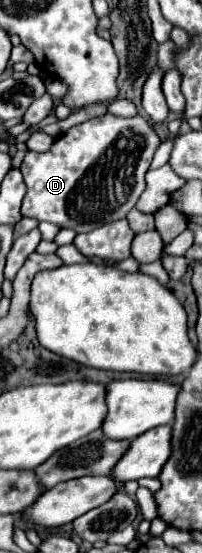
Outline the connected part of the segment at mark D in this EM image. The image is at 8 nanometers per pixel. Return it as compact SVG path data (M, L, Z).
M106 113L74 125L54 141L50 151L26 153L20 165L26 183L22 215L68 227L76 233L88 233L124 219L146 187L144 175L158 145L160 137L140 115L126 119Z

